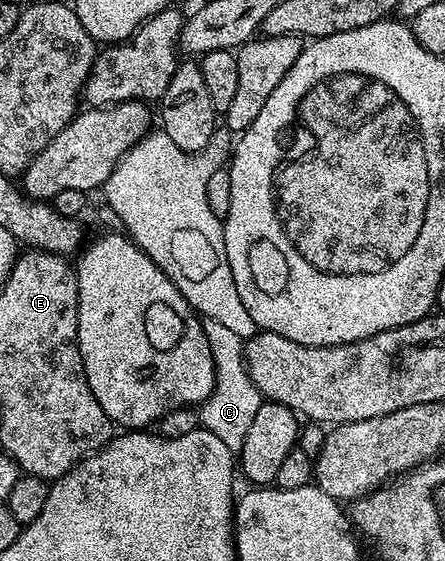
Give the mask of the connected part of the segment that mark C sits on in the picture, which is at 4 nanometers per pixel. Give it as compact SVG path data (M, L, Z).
M212 318L200 320L202 332L210 345L210 353L214 361L214 391L206 401L200 404L200 426L224 442L232 453L238 453L245 443L245 436L253 425L253 419L263 402L262 395L248 375L246 360L243 358L245 341L237 333L218 324Z

